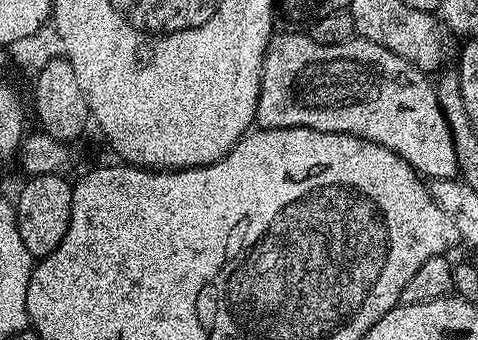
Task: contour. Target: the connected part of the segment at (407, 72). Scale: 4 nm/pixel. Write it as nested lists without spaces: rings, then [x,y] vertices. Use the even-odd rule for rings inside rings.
[[[305,33],[274,34],[261,66],[255,123],[261,129],[306,127],[323,133],[354,135],[378,143],[403,157],[418,175],[429,181],[455,179],[459,175],[455,141],[430,76],[403,57],[360,37],[351,38],[343,45],[319,45]]]

